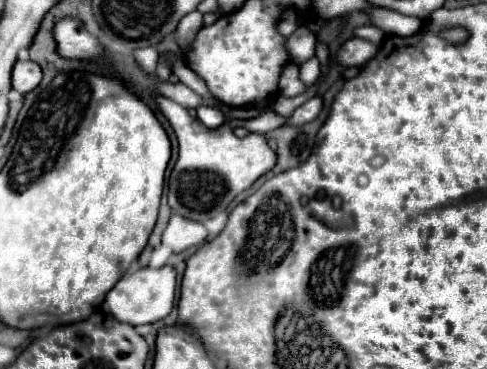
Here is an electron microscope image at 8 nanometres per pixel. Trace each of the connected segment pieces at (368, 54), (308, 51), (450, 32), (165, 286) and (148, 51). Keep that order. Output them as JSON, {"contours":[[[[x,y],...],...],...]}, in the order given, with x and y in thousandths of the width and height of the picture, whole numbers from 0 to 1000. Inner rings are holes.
{"contours":[[[[723,100],[698,127],[690,160],[710,182],[747,182],[772,144],[776,144],[776,122],[768,122],[764,111]]],[[[616,68],[616,73],[604,84],[604,95],[591,100],[587,127],[591,127],[591,138],[595,138],[595,165],[616,176],[616,171],[632,165],[637,154],[645,154],[649,95],[645,95],[632,73]]],[[[916,73],[903,84],[903,100],[912,100],[924,117],[953,117],[965,100],[965,89],[953,73]]],[[[349,718],[324,724],[324,729],[292,724],[279,740],[259,740],[218,794],[207,837],[218,854],[230,854],[234,864],[255,870],[255,875],[275,875],[275,881],[316,875],[316,870],[337,864],[353,843],[357,789],[361,789],[361,729],[357,724]]],[[[296,127],[275,138],[275,154],[283,165],[283,176],[296,187],[306,203],[320,203],[320,182],[324,168],[324,133],[320,127]]]]}

